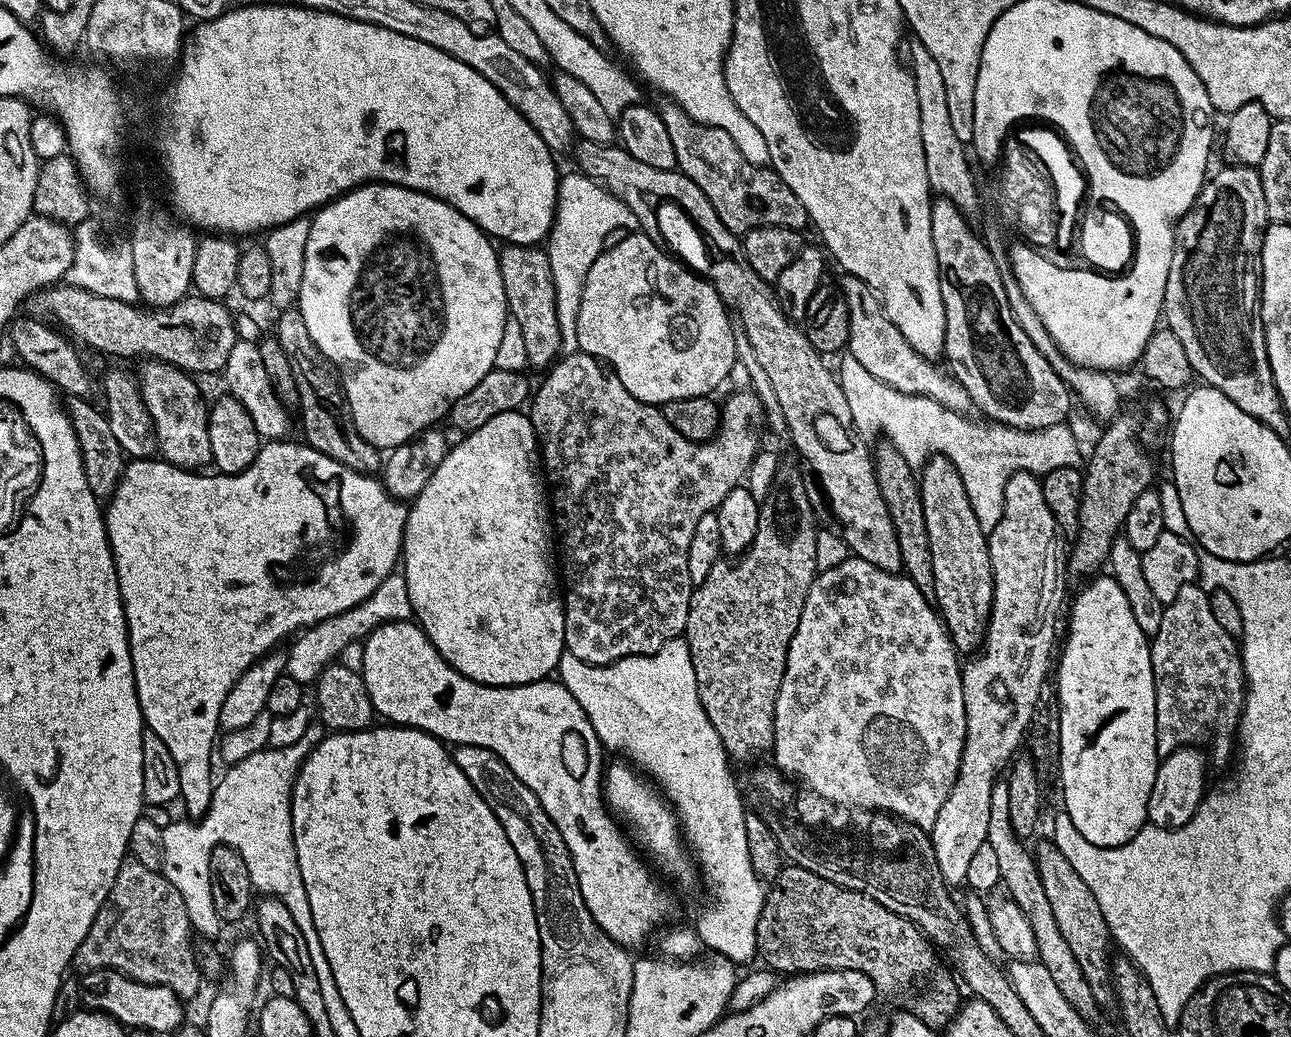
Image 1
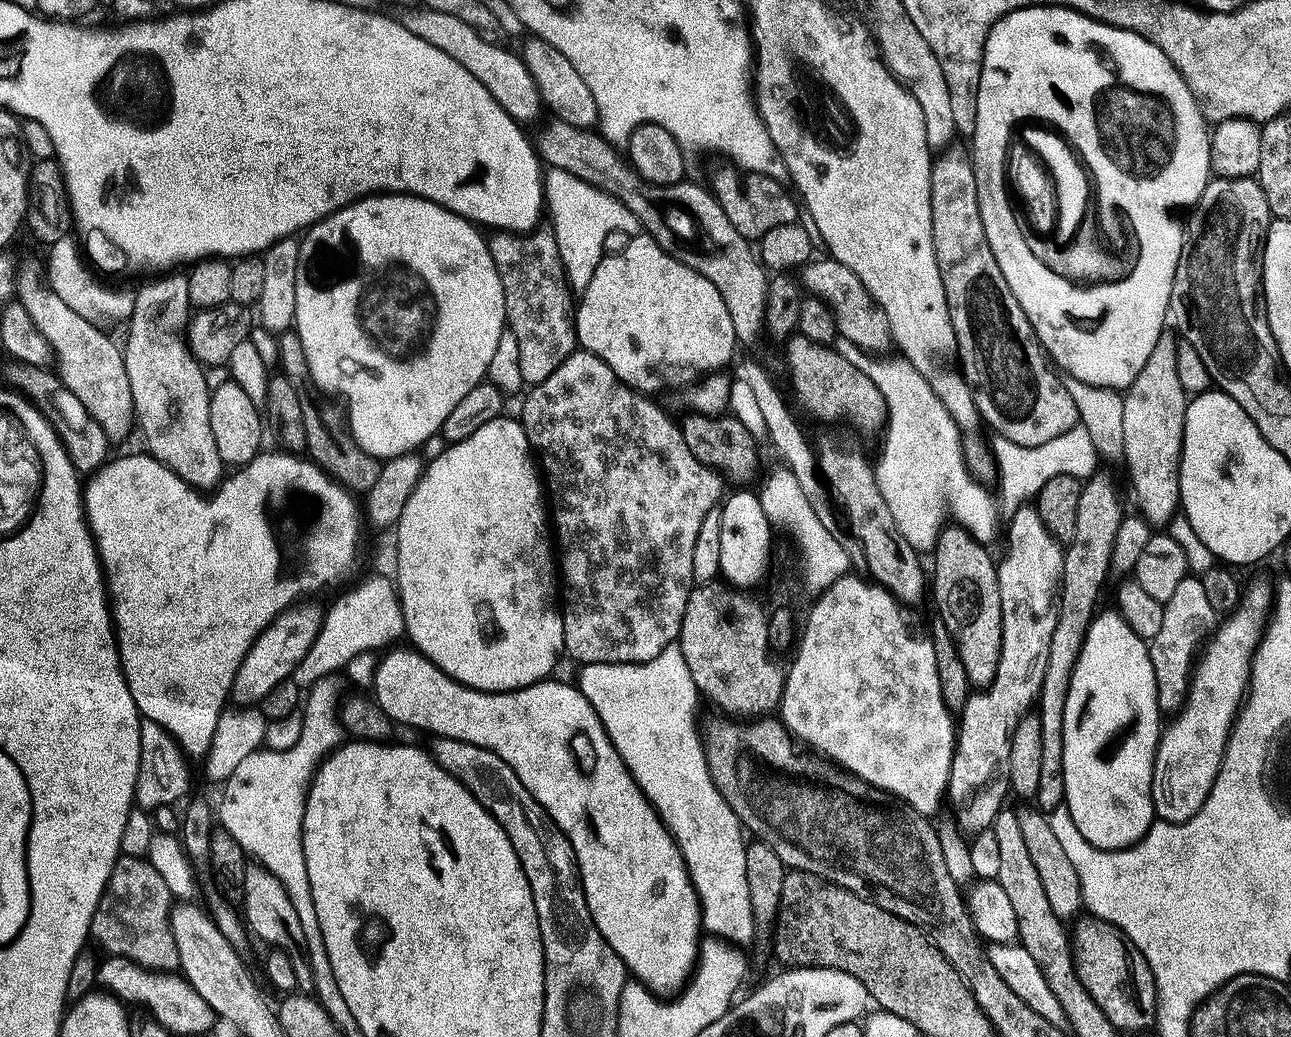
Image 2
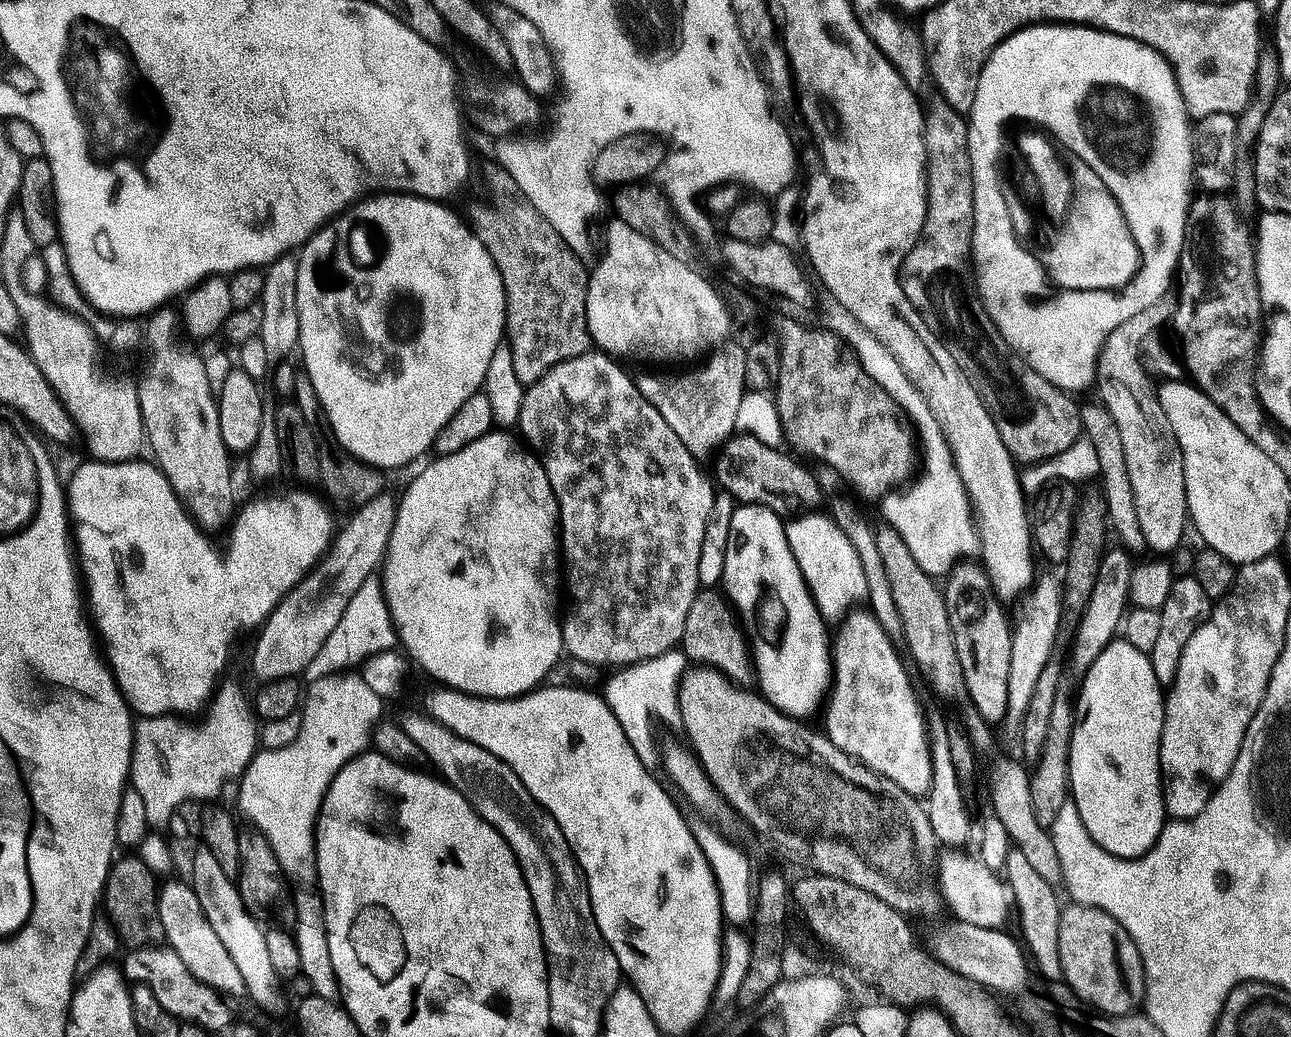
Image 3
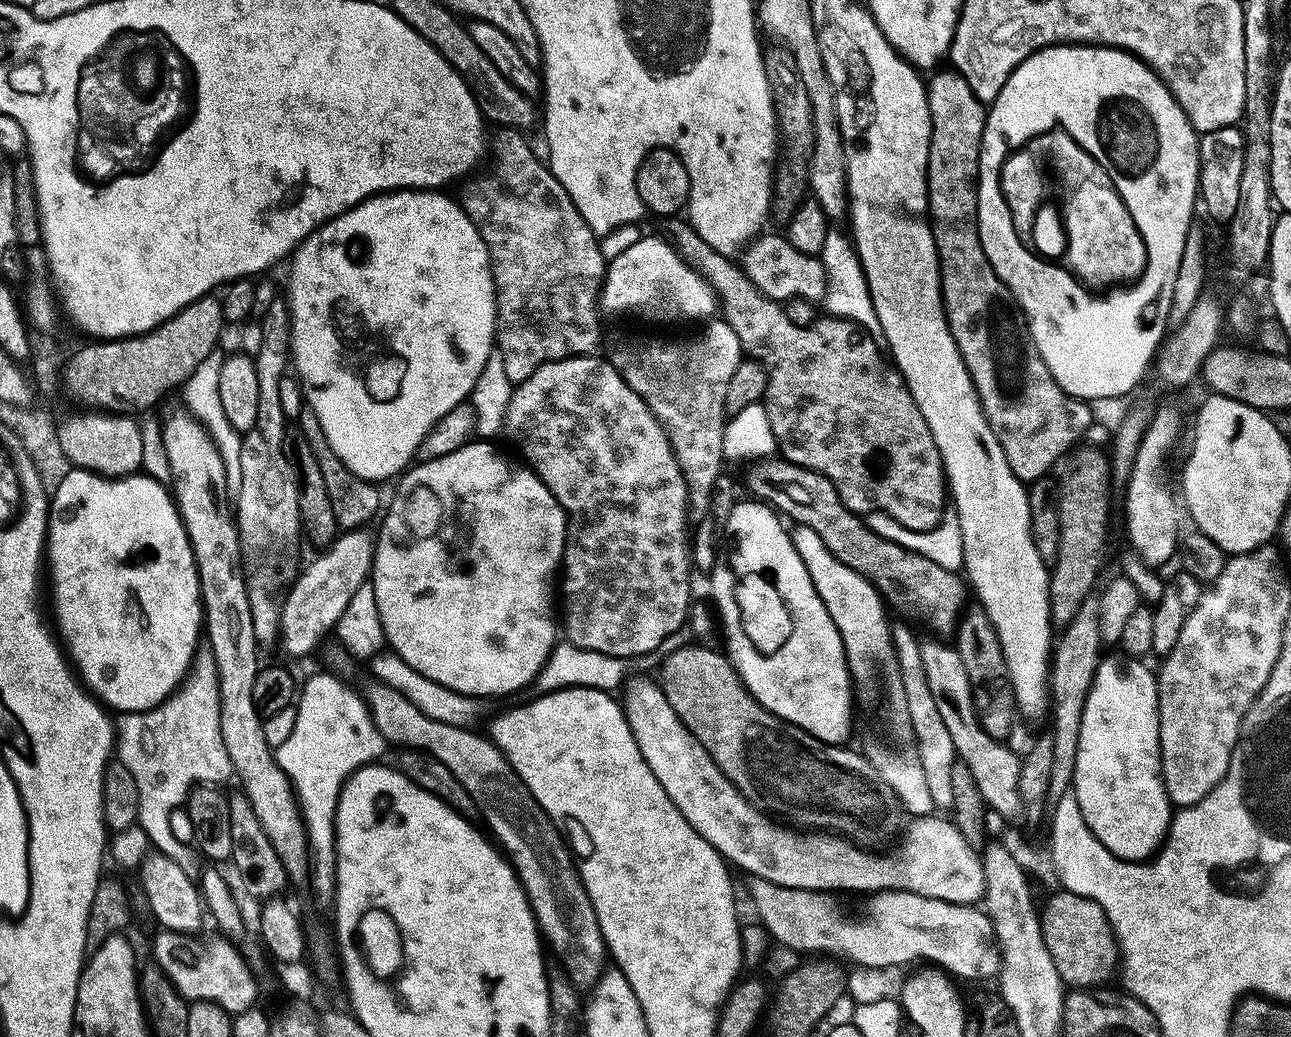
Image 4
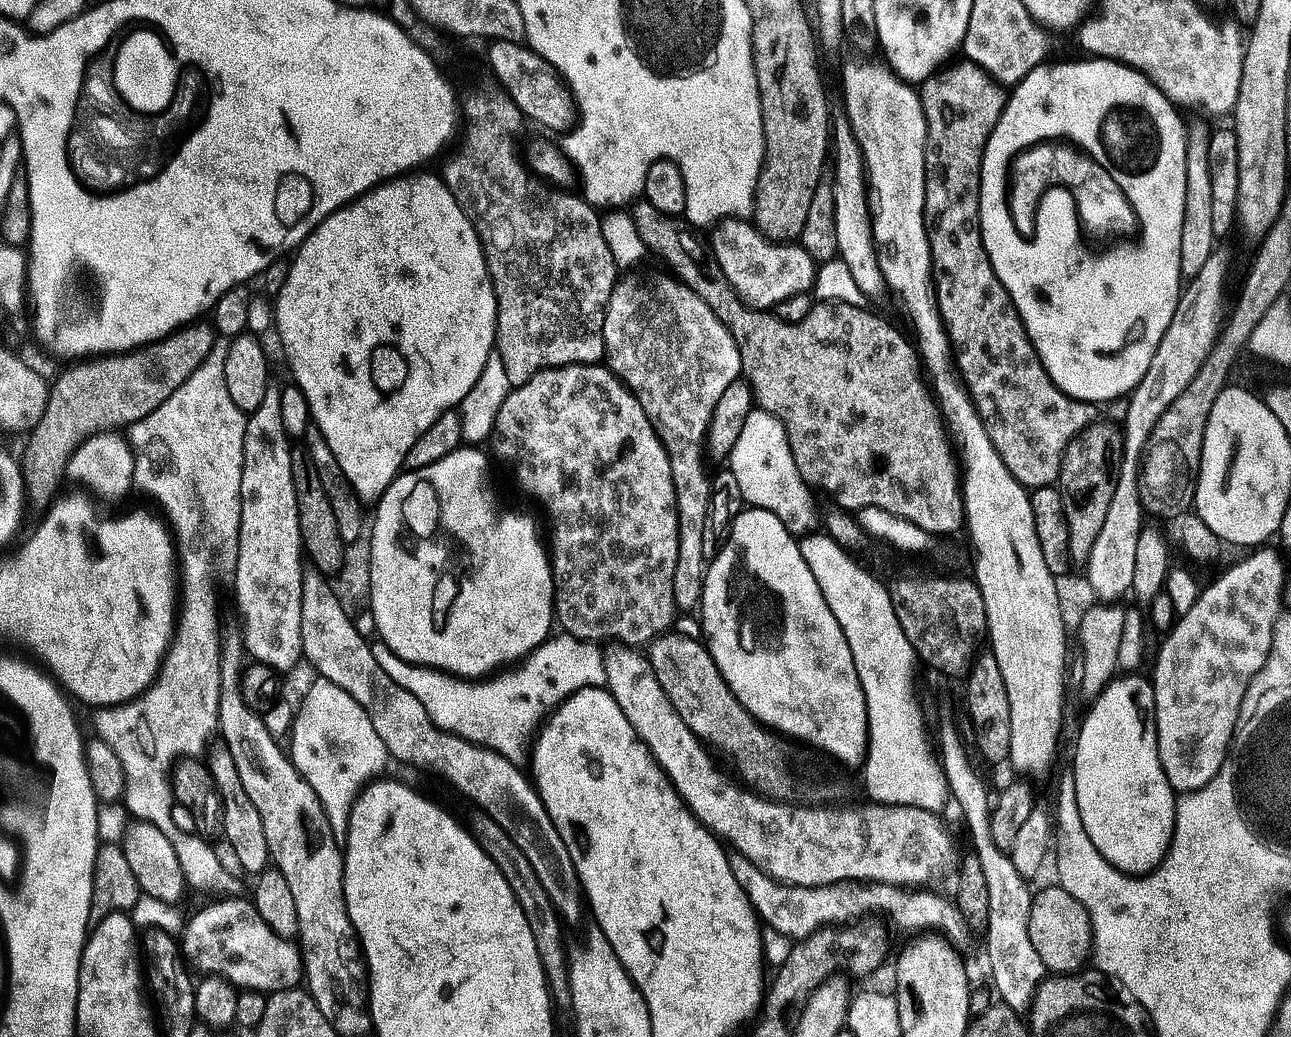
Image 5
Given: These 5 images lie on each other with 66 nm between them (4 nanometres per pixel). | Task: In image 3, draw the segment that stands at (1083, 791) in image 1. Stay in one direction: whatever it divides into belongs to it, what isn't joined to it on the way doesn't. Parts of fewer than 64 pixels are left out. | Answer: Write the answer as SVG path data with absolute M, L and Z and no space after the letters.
M1122 638L1113 639L1100 651L1100 656L1094 662L1092 669L1082 678L1084 684L1080 688L1080 697L1077 695L1074 700L1075 724L1073 726L1072 744L1069 750L1069 774L1070 800L1078 806L1078 814L1094 842L1102 846L1110 854L1114 854L1123 860L1137 860L1144 856L1158 842L1158 838L1164 832L1166 813L1164 811L1164 781L1160 774L1160 743L1164 733L1164 706L1166 703L1165 693L1154 674L1154 666L1149 653L1142 650L1134 650L1130 642Z

